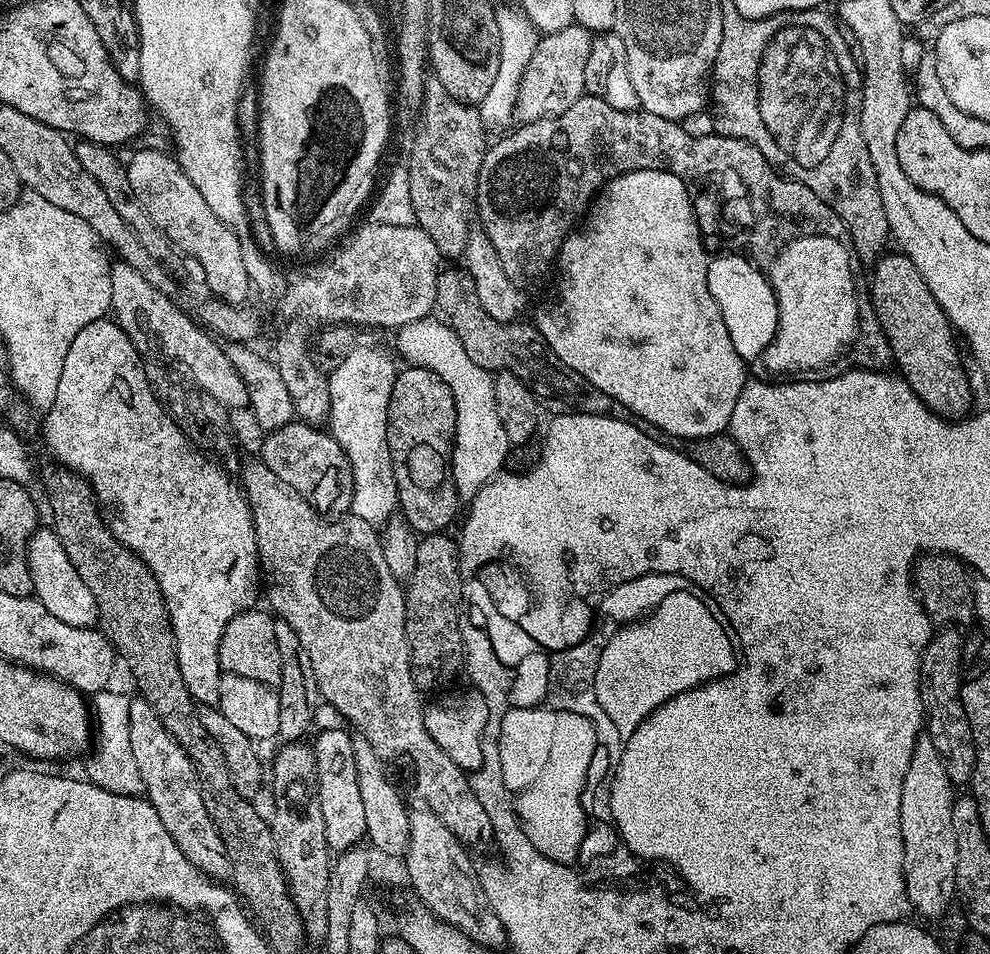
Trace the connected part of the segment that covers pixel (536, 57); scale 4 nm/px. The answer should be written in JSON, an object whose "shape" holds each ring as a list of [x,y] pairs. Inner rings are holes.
{"shape":[[[573,22],[566,30],[550,32],[537,39],[534,54],[520,79],[520,93],[516,99],[515,115],[521,121],[560,116],[585,95],[586,58],[590,58],[592,37],[593,33],[587,28]]]}

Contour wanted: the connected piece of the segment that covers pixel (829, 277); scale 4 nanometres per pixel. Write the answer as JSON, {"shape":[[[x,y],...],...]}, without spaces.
{"shape":[[[813,235],[801,237],[786,245],[773,257],[768,279],[776,296],[778,321],[781,323],[779,347],[765,349],[772,368],[798,368],[819,364],[827,359],[832,362],[845,351],[844,342],[850,338],[852,326],[860,325],[858,292],[850,292],[848,268],[853,264],[849,247],[841,240]]]}

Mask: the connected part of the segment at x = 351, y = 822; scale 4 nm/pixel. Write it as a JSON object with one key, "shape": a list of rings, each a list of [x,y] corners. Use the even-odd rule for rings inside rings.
{"shape":[[[344,728],[317,731],[312,744],[318,766],[318,798],[322,802],[322,822],[326,822],[326,842],[333,853],[357,847],[367,837],[366,813],[358,794],[358,770],[354,767],[352,736]]]}

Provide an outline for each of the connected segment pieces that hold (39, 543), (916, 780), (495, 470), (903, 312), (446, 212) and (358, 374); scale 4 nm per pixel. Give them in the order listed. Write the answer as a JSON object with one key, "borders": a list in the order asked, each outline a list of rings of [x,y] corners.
{"borders":[[[[37,527],[31,538],[28,539],[28,569],[35,599],[40,600],[42,606],[46,606],[46,610],[50,610],[50,614],[54,614],[54,618],[66,622],[66,626],[78,626],[79,628],[91,628],[97,623],[95,620],[101,619],[100,608],[94,602],[94,594],[90,594],[86,582],[82,582],[78,570],[74,570],[74,562],[70,562],[70,558],[66,556],[66,550],[62,548],[58,534],[51,527]]],[[[926,734],[914,746],[906,778],[902,778],[902,846],[904,847],[904,881],[909,905],[920,916],[940,916],[956,896],[958,838],[954,838],[954,802],[957,793],[950,774]]],[[[436,319],[410,322],[405,328],[399,329],[395,333],[396,348],[408,359],[405,361],[409,365],[438,374],[438,378],[450,386],[450,394],[454,394],[456,438],[452,446],[452,481],[457,497],[470,502],[478,490],[484,488],[505,467],[504,459],[508,456],[510,445],[494,402],[493,373],[478,366],[466,354],[462,340],[448,322]]],[[[890,252],[881,255],[871,269],[874,320],[892,351],[895,371],[908,383],[913,394],[934,415],[959,422],[973,411],[972,384],[956,349],[953,326],[934,294],[930,294],[930,286],[926,286],[922,274],[918,274],[918,266],[903,252]]],[[[432,82],[425,87],[423,93],[424,113],[420,116],[420,129],[412,140],[412,153],[408,156],[406,167],[410,178],[410,202],[414,202],[416,227],[422,229],[430,238],[434,238],[434,246],[438,246],[441,257],[463,257],[468,236],[474,230],[474,224],[468,221],[468,212],[473,211],[474,183],[480,172],[484,153],[490,147],[489,133],[486,131],[479,107],[464,104],[455,100],[440,83]]],[[[358,346],[350,350],[346,362],[328,376],[330,386],[330,410],[327,427],[332,437],[342,446],[354,474],[354,494],[351,515],[362,518],[374,526],[383,526],[398,512],[398,489],[394,478],[394,462],[390,458],[390,446],[386,434],[390,390],[398,364],[376,348]]]]}

